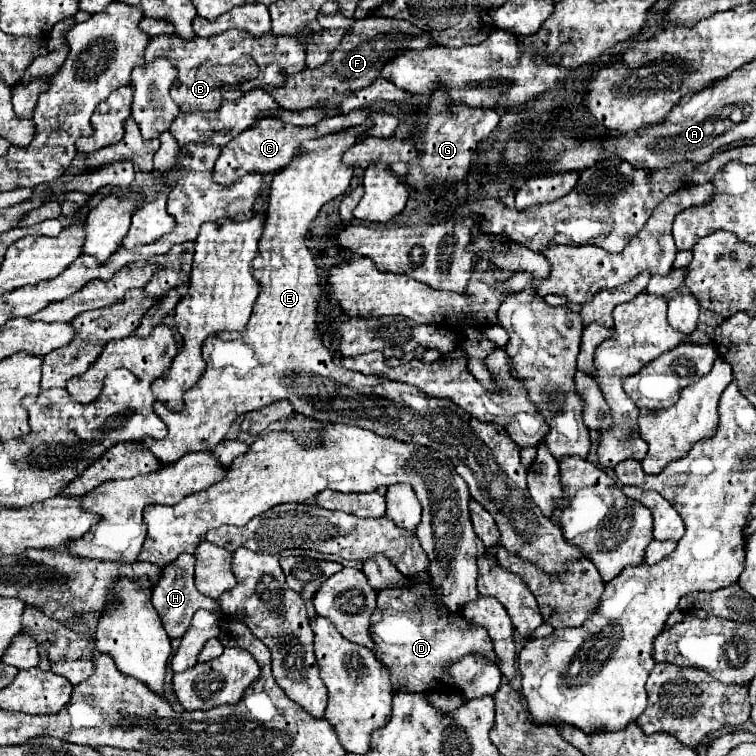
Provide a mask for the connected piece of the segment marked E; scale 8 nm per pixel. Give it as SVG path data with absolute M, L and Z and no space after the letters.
M371 120L363 122L361 126L347 128L317 140L303 140L297 158L275 174L271 182L267 220L259 240L259 254L251 262L251 268L255 270L253 276L259 282L259 294L247 326L241 332L213 334L203 342L201 352L203 352L203 360L207 362L207 368L205 374L199 378L199 382L183 394L183 410L173 412L163 402L159 400L155 402L155 412L167 424L169 430L167 436L161 440L141 438L137 440L137 444L149 450L159 462L175 464L181 456L189 452L211 450L215 444L219 444L225 438L231 422L239 414L247 414L251 410L263 408L275 400L289 400L297 414L307 414L309 418L321 422L367 428L379 436L391 436L401 442L413 442L443 452L455 464L457 474L467 482L471 498L477 500L493 516L497 530L501 532L501 546L537 564L547 574L563 574L565 562L579 560L583 558L583 554L579 552L579 548L567 544L557 524L541 516L543 512L531 500L527 490L527 468L519 462L521 448L511 440L511 436L501 426L479 422L463 408L459 408L455 402L431 398L415 386L395 382L389 378L365 376L361 372L345 370L333 362L331 350L327 350L321 342L321 334L317 332L317 324L315 324L315 310L317 310L317 300L321 296L321 286L317 280L315 260L305 246L305 234L309 232L309 224L317 216L321 206L347 192L349 182L353 178L353 168L349 164L343 164L341 158L355 144L355 140L361 134L365 134L369 128L371 128Z

